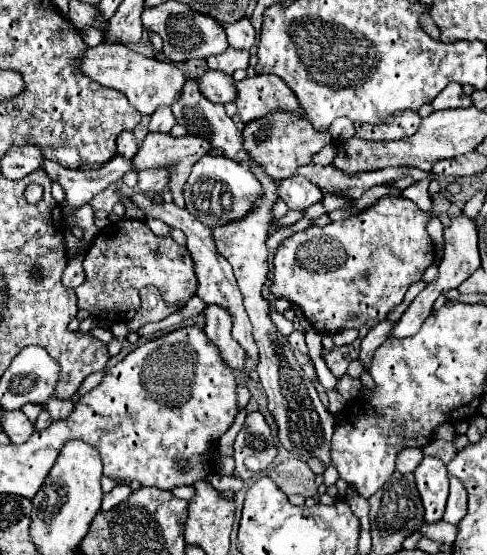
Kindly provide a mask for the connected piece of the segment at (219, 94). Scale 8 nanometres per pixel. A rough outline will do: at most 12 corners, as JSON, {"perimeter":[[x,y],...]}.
{"perimeter":[[223,71],[199,79],[203,95],[213,103],[237,99],[235,79]]}

